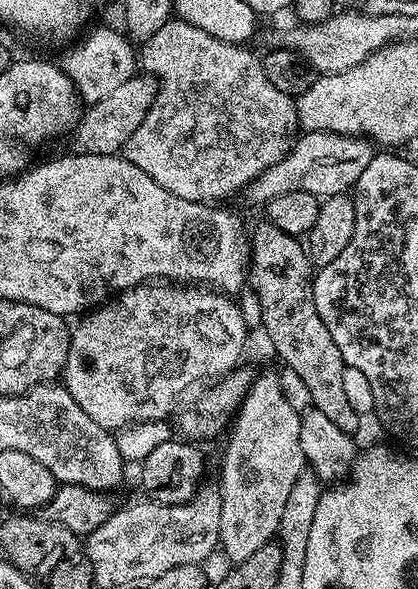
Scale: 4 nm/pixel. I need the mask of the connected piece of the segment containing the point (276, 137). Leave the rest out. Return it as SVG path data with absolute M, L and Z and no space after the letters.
M181 20L165 22L141 46L141 69L156 79L154 103L127 140L124 156L140 172L148 172L160 188L168 188L180 200L218 204L237 190L245 191L251 181L289 153L290 133L296 130L296 102L268 80L257 53L246 50L250 48L245 45L214 38L199 26Z

